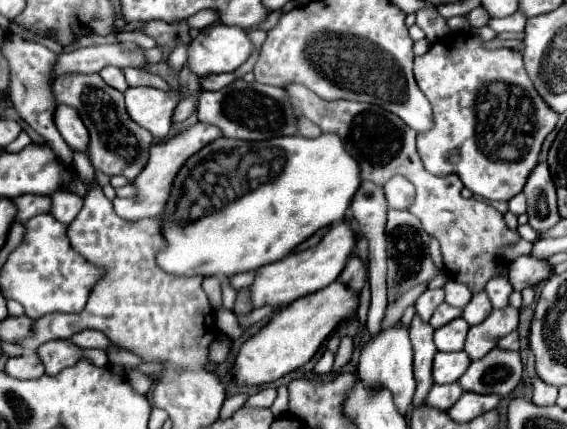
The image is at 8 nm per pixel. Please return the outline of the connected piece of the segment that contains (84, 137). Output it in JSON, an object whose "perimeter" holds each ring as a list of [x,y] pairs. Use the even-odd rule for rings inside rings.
{"perimeter":[[[58,105],[56,115],[54,115],[56,127],[60,131],[60,135],[64,137],[64,141],[68,143],[68,147],[72,151],[80,151],[80,153],[88,153],[88,141],[90,135],[82,123],[82,119],[78,117],[78,113],[72,107],[66,105]]]}

